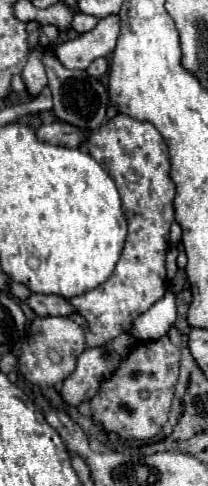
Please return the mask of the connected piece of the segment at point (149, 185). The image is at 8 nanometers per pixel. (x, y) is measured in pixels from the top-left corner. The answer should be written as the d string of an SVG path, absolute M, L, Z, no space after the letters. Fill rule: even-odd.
M118 113L98 131L94 131L86 145L88 153L98 163L102 163L108 175L116 181L128 221L126 243L112 277L82 297L70 299L70 303L86 321L86 345L100 347L126 333L132 321L140 313L148 311L148 307L166 293L166 249L168 231L174 221L172 199L176 191L172 179L168 177L168 147L152 123Z

